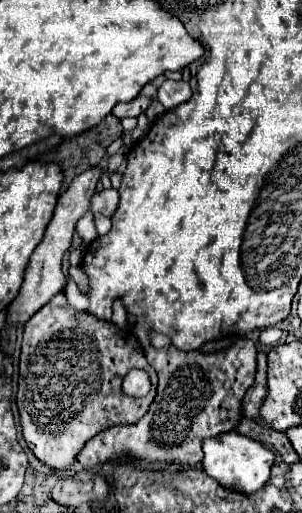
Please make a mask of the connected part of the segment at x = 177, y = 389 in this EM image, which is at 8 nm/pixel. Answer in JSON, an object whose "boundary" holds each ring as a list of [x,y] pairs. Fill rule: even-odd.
{"boundary":[[[238,339],[230,349],[202,357],[198,351],[186,353],[178,351],[176,347],[148,347],[146,359],[158,373],[158,393],[152,407],[138,423],[116,425],[92,437],[84,445],[84,451],[78,455],[78,461],[84,467],[96,467],[114,457],[134,457],[148,463],[166,461],[170,465],[186,465],[188,469],[192,469],[204,459],[202,441],[232,431],[242,419],[240,399],[254,383],[256,375],[256,347],[252,341]],[[132,445],[136,447],[132,449]]]}

